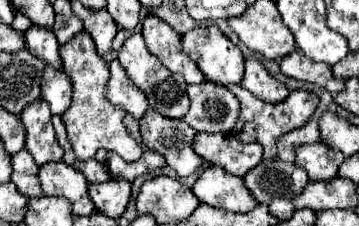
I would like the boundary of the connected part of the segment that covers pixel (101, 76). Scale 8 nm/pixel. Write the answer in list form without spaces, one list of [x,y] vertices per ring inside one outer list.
[[[82,31],[80,35],[72,37],[68,43],[60,45],[60,55],[64,61],[64,73],[72,79],[74,95],[68,111],[62,115],[62,121],[68,131],[68,139],[74,147],[78,159],[90,159],[102,147],[106,151],[116,151],[126,161],[136,161],[142,157],[142,147],[128,135],[122,119],[124,109],[114,107],[106,99],[106,83],[108,83],[108,63],[96,53],[92,37]]]

